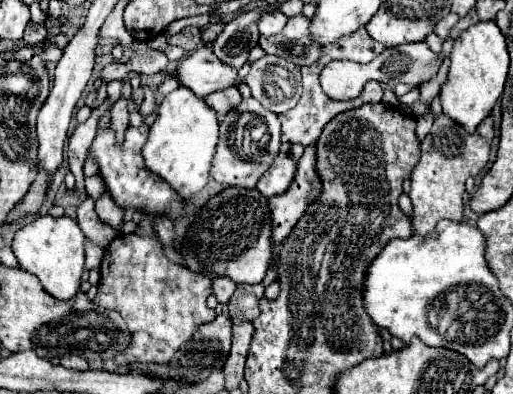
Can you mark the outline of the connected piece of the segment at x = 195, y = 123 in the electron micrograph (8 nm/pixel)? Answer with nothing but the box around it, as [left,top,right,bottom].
[142,87,218,201]

